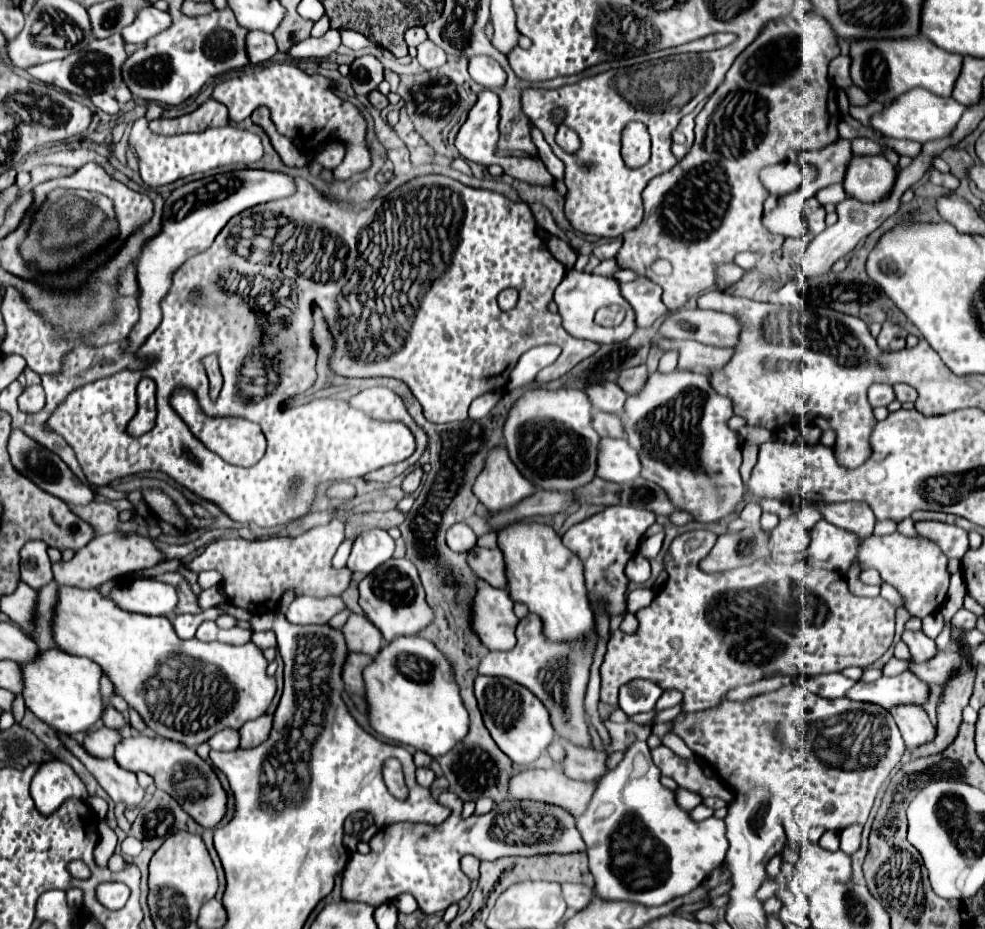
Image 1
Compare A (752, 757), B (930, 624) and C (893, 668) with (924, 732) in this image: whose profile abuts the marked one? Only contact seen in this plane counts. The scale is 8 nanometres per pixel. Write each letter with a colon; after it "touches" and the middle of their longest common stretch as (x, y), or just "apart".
A: touches (898, 729)
B: apart
C: apart

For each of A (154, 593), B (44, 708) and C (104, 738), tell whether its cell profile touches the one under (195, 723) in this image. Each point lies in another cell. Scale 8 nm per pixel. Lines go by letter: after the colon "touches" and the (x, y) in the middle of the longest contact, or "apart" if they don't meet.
A: touches (136, 612)
B: touches (81, 656)
C: apart

